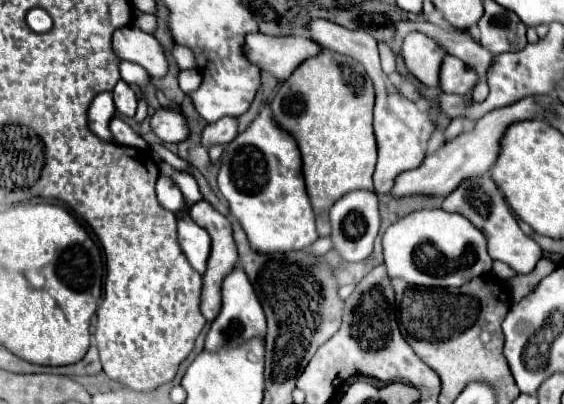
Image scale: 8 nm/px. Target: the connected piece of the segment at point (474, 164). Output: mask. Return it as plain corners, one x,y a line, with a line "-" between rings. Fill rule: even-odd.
524,97
524,99
520,99
512,105
498,107
494,111
486,113
484,117
480,117
476,121
472,131
464,131
462,135
446,141
436,153
426,155
426,159
422,161
420,167
416,167
412,171
404,171
396,179
396,185
392,187
392,193
396,193
398,197
408,195
408,193
436,193
436,195
446,197
462,181
482,177
494,165
494,161
498,157
498,147
500,147
498,141
504,135
508,125
512,125
514,121
526,121
526,119
534,119
534,117
536,117
536,105
532,105
530,97

